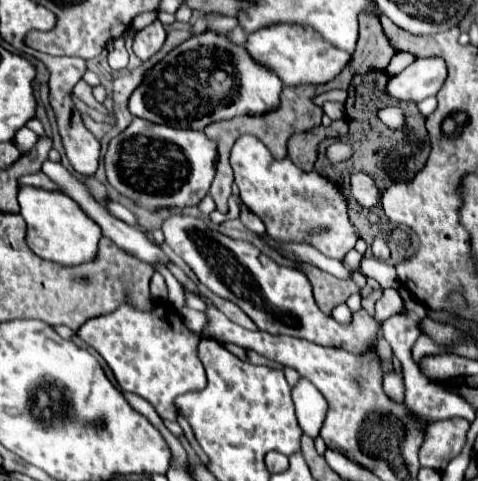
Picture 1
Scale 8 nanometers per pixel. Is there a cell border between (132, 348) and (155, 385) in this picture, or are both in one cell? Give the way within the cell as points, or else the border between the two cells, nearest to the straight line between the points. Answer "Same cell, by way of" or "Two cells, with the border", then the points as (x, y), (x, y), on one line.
Same cell, by way of (144, 377), (150, 387)

